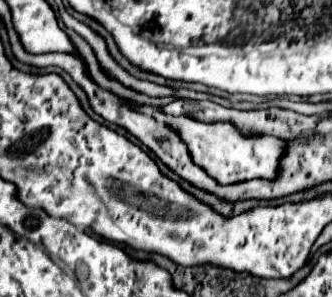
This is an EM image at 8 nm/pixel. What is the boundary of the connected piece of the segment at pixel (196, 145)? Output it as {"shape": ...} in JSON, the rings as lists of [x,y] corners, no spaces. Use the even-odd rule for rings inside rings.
{"shape":[[[170,115],[159,117],[159,121],[165,121],[173,129],[179,131],[181,139],[189,145],[193,159],[201,167],[205,167],[209,171],[209,175],[213,175],[219,183],[237,183],[237,181],[245,181],[245,179],[253,179],[253,177],[271,179],[277,169],[277,159],[285,151],[285,143],[281,143],[279,139],[273,139],[267,135],[239,137],[237,131],[229,123],[201,123],[201,121],[193,121],[189,117]],[[203,161],[209,161],[209,163],[203,163]]]}

